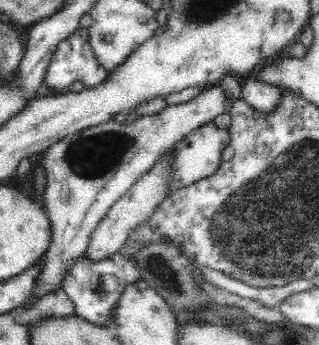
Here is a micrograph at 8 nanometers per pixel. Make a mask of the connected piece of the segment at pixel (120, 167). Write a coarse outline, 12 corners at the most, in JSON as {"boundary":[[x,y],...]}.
{"boundary":[[217,84],[51,144],[52,240],[30,297],[59,290],[113,204],[227,112]]}

